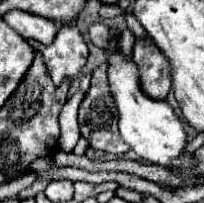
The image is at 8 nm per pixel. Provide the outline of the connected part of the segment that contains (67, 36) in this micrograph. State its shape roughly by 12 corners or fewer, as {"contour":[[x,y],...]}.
{"contour":[[76,25],[60,27],[38,51],[56,87],[88,59]]}

